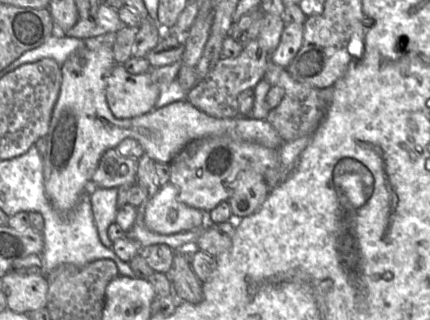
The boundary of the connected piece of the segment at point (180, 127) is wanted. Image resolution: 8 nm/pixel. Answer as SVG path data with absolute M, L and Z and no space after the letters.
M114 34L84 39L82 49L72 54L62 65L62 82L56 104L54 106L49 130L44 161L45 192L53 207L59 212L70 211L80 200L84 192L90 189L91 178L96 171L102 155L109 149L116 148L125 138L137 140L150 158L155 162L170 164L181 150L193 140L205 137L228 137L236 141L257 143L270 149L278 149L283 142L281 135L265 120L244 117L214 118L194 107L187 100L177 101L165 107L129 119L116 118L107 103L107 78L116 65L113 54Z

